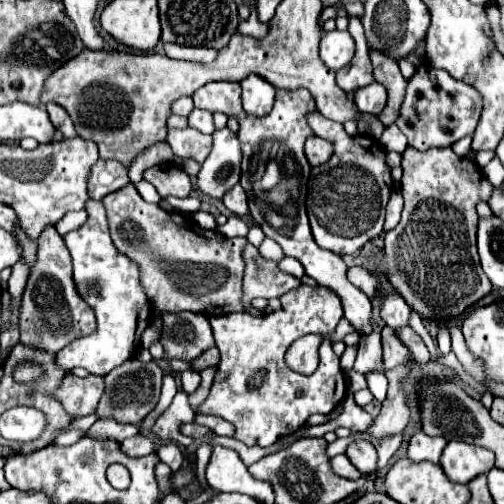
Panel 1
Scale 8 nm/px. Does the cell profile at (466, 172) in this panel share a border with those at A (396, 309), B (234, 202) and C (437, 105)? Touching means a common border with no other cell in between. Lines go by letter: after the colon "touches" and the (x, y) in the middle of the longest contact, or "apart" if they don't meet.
A: touches (402, 298)
B: apart
C: touches (428, 148)

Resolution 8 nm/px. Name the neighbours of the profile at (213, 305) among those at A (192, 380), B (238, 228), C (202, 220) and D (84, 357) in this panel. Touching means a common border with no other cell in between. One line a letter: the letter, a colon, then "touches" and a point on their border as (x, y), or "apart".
A: apart
B: touches (229, 237)
C: touches (200, 226)
D: touches (125, 255)

